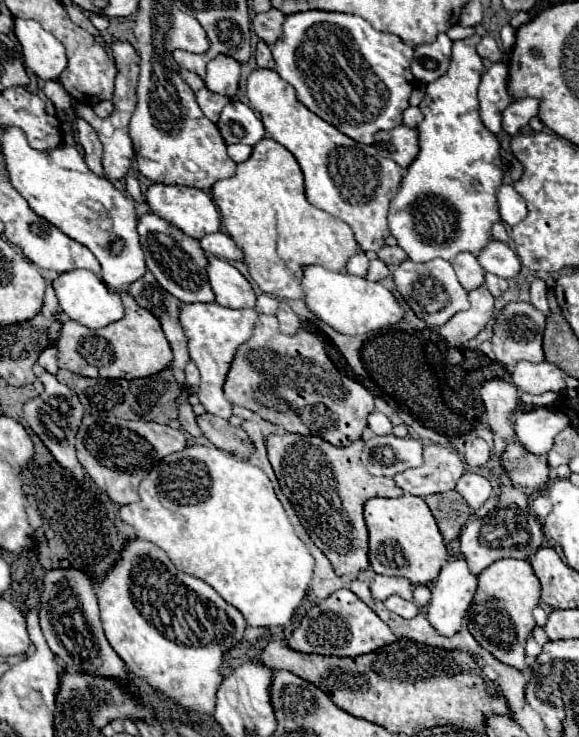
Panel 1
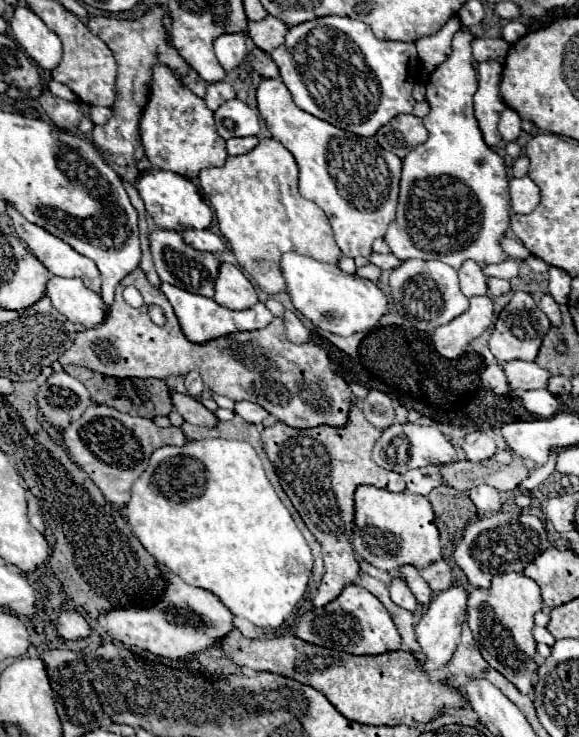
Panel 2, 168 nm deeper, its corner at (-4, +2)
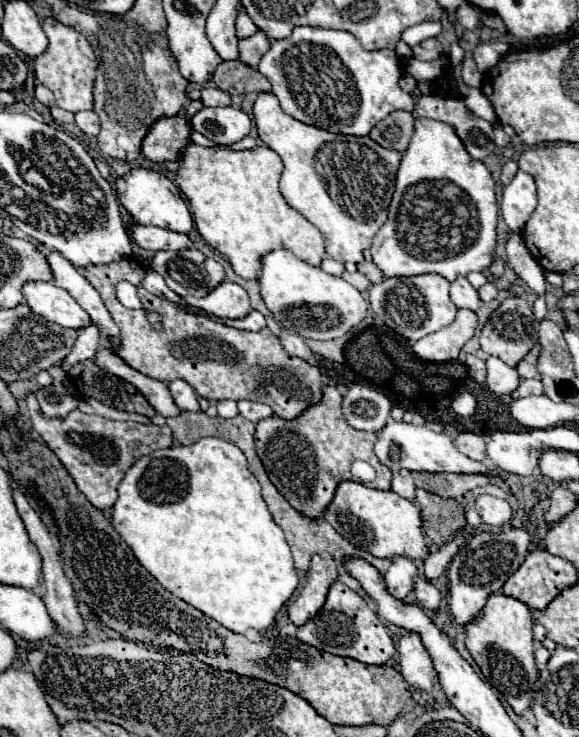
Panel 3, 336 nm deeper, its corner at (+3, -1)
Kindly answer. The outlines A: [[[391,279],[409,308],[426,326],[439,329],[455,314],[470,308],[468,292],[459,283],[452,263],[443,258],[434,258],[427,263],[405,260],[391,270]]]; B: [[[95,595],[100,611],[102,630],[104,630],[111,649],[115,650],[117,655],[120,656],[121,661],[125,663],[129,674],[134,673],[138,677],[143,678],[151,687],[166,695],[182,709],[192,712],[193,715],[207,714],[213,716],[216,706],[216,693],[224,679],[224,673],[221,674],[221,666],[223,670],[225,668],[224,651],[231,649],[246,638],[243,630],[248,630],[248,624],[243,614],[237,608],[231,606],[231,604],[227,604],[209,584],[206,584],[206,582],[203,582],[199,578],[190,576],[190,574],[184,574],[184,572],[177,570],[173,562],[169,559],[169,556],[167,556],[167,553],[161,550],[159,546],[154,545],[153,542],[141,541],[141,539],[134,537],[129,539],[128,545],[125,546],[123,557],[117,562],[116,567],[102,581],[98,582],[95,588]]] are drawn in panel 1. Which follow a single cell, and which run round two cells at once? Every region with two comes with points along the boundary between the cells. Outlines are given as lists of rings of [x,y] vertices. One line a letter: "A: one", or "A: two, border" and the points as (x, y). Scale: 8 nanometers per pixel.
A: one
B: one

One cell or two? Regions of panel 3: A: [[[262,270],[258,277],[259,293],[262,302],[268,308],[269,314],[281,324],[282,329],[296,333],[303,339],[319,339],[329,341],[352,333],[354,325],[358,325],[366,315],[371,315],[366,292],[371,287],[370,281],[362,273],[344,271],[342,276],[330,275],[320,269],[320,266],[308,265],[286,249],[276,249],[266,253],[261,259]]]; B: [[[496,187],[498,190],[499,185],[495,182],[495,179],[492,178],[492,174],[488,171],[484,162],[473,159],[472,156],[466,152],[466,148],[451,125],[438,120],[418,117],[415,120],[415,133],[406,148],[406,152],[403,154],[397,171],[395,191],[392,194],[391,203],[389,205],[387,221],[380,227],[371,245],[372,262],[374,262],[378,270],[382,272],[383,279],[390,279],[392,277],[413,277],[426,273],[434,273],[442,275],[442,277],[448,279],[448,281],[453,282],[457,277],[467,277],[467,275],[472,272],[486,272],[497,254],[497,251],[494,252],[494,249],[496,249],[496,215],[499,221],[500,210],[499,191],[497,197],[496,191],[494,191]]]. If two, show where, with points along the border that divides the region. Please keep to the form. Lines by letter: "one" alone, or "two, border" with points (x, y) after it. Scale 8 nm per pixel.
A: two, border (341, 278), (353, 286), (365, 295)
B: one

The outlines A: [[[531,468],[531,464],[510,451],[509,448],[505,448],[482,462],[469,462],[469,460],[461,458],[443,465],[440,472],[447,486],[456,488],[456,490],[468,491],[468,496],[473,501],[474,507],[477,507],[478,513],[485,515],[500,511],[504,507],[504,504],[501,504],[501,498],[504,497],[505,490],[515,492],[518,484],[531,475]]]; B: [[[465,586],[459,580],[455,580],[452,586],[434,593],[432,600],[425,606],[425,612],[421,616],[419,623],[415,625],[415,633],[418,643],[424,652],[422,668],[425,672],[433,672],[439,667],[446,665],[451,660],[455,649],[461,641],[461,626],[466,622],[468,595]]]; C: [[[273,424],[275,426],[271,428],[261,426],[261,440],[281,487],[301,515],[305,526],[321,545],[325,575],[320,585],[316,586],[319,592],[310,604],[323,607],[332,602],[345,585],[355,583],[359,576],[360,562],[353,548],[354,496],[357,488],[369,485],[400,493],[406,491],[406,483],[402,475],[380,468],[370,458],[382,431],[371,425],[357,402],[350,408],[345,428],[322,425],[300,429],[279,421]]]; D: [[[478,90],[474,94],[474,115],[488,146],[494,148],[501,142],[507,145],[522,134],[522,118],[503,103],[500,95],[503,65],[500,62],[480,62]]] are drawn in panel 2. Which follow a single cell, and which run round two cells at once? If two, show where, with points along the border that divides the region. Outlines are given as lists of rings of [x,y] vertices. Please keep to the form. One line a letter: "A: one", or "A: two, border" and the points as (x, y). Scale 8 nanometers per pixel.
A: two, border (468, 491), (473, 486), (486, 483), (489, 486), (495, 487), (503, 494)
B: one
C: one
D: two, border (505, 106), (497, 123), (497, 130), (502, 141)

